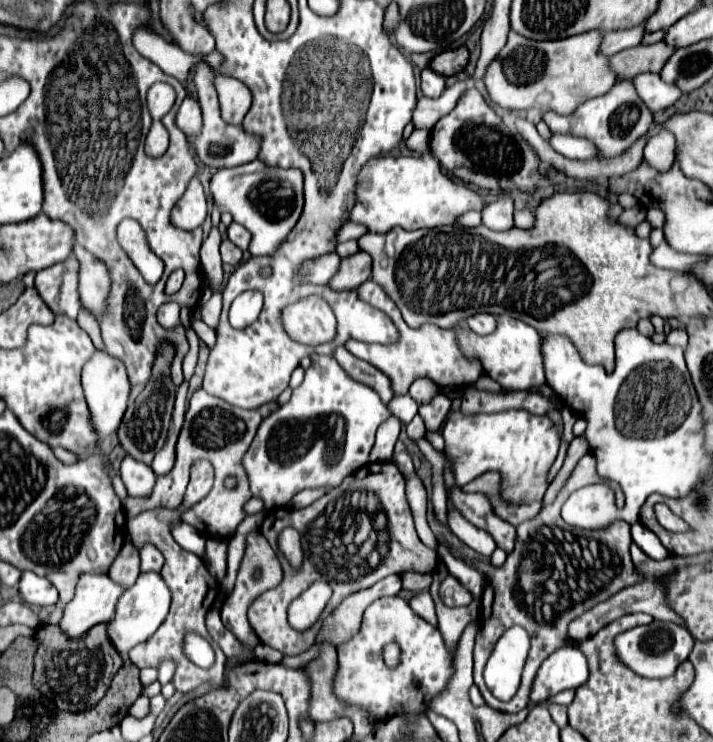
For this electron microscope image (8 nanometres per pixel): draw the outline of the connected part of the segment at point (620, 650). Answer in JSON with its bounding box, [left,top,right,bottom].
[615,620,693,678]

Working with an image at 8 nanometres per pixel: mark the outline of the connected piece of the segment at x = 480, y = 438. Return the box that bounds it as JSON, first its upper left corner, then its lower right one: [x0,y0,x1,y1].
[441,410,559,504]

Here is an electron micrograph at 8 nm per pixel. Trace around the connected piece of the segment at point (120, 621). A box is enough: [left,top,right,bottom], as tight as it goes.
[107,572,171,656]

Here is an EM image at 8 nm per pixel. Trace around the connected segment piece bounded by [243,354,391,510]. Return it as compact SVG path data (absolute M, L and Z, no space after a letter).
M321 354L311 356L311 368L305 370L305 380L301 386L293 390L293 396L287 404L283 404L277 412L263 420L257 430L257 436L247 450L243 464L249 476L251 494L261 498L265 508L281 508L287 506L289 500L305 490L305 488L337 488L345 476L353 474L357 468L369 462L369 452L375 442L375 432L381 422L391 416L387 404L381 402L375 390L369 386L355 382L337 362L335 358L327 358Z

